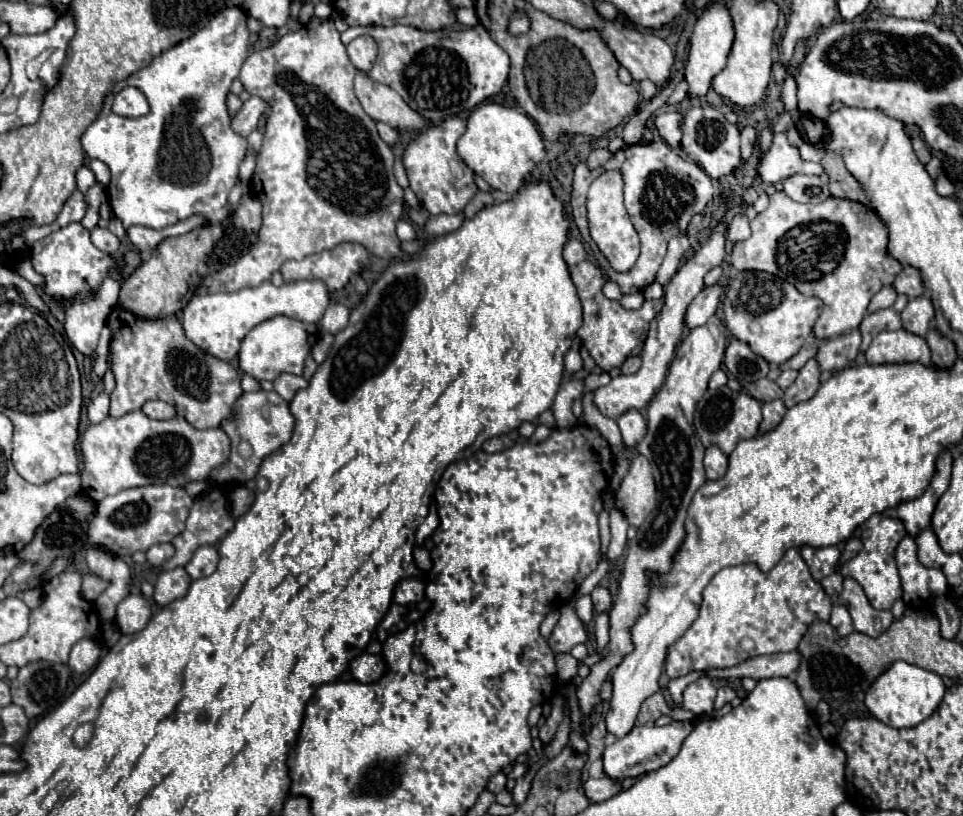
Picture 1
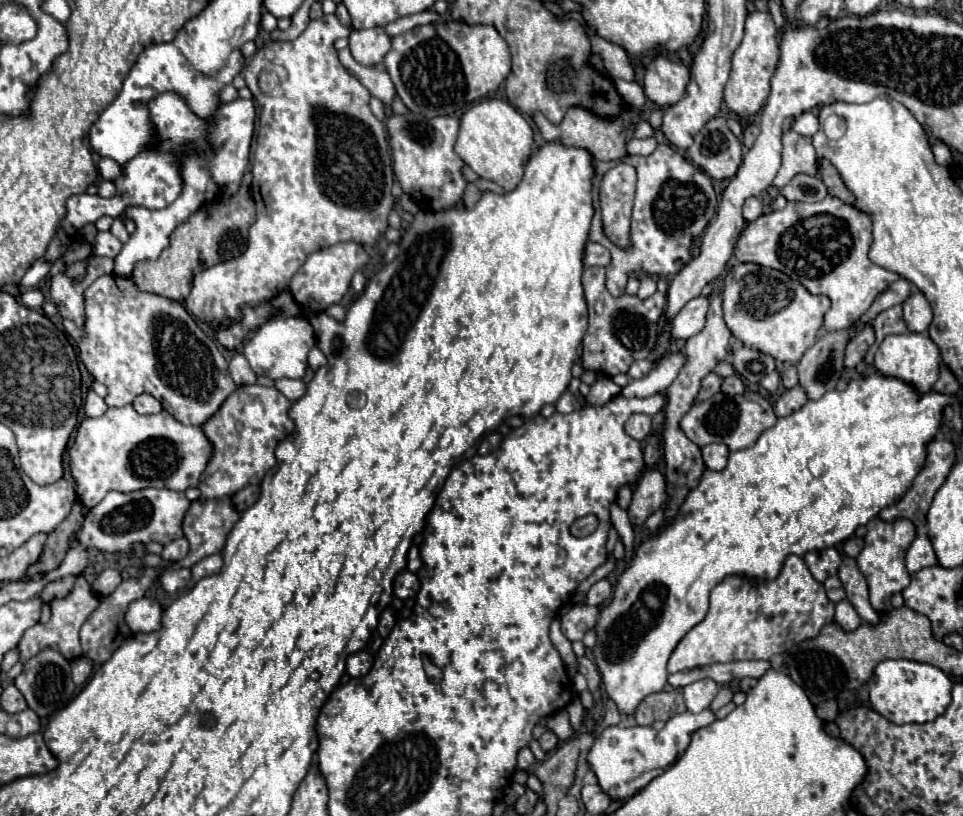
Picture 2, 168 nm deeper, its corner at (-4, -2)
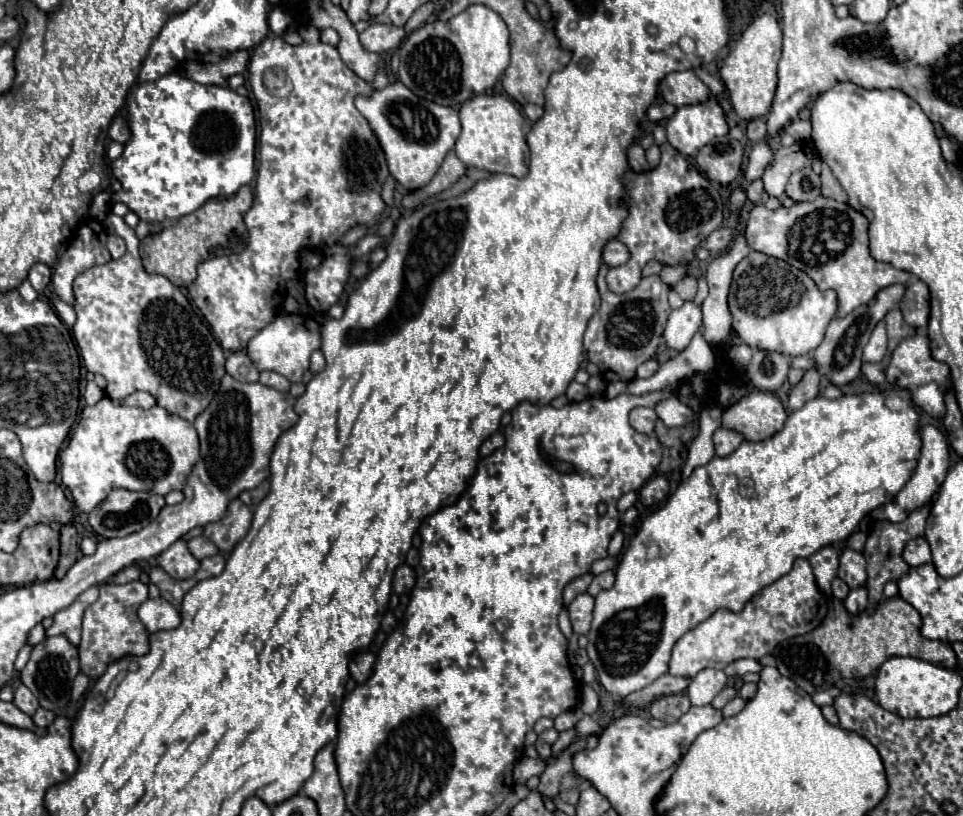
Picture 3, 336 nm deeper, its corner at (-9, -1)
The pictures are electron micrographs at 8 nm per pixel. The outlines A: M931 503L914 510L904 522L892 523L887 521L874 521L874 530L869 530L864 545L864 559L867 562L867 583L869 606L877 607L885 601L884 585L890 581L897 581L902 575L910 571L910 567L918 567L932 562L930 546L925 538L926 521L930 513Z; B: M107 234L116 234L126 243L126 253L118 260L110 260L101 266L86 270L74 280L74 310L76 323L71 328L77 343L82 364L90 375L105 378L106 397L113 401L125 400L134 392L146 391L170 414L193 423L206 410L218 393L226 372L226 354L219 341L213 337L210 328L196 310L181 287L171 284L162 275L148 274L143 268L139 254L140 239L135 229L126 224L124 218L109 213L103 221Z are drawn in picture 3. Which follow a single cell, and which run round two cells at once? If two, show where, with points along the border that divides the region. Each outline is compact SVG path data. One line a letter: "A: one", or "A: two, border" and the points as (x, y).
A: two, border (924, 537), (913, 537), (902, 550), (903, 559), (911, 566)
B: one

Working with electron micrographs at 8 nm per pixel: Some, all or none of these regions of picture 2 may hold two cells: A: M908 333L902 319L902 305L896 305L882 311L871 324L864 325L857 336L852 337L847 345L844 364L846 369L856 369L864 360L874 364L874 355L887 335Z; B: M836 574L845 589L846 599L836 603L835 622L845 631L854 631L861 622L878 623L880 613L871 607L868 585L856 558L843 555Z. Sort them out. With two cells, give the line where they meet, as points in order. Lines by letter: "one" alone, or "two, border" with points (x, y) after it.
A: two, border (871, 324), (875, 341), (867, 349), (864, 359)
B: two, border (846, 597), (854, 609), (862, 621)

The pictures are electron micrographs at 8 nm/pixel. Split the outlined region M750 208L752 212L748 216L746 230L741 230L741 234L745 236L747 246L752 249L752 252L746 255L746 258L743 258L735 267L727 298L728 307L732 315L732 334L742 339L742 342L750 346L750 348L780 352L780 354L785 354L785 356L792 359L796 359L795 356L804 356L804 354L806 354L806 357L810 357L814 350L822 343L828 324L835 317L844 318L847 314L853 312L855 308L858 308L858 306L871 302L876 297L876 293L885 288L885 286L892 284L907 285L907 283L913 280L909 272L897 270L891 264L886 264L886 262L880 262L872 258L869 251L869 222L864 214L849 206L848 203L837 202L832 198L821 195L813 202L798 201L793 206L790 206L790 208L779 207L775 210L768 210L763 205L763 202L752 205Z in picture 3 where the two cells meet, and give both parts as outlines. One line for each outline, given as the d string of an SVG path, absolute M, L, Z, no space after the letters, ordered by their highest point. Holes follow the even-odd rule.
M824 195L813 202L798 201L793 206L779 207L768 210L763 202L750 206L752 212L746 222L746 230L741 230L745 236L747 246L755 252L762 252L772 258L788 262L790 266L802 270L813 280L820 291L834 290L837 295L837 317L844 318L858 306L871 302L876 293L885 286L905 284L913 280L909 272L897 270L891 264L880 262L872 258L869 251L869 222L861 212L858 212L848 203L837 202Z
M750 252L735 267L727 299L732 315L731 329L734 336L742 339L742 342L750 348L780 352L792 359L804 354L810 357L825 338L828 324L837 317L838 300L834 290L820 291L805 272L790 266L784 260L772 258L762 252Z

